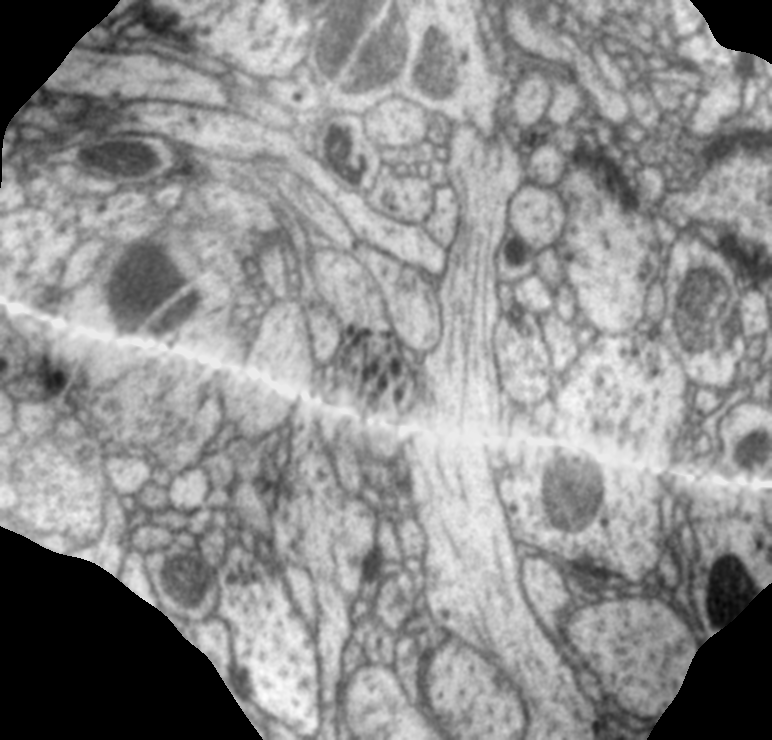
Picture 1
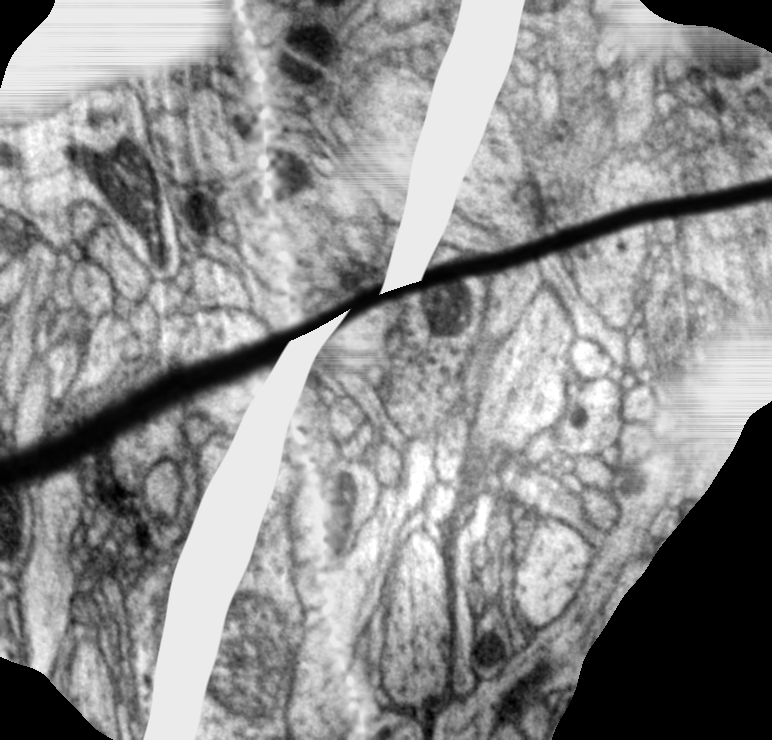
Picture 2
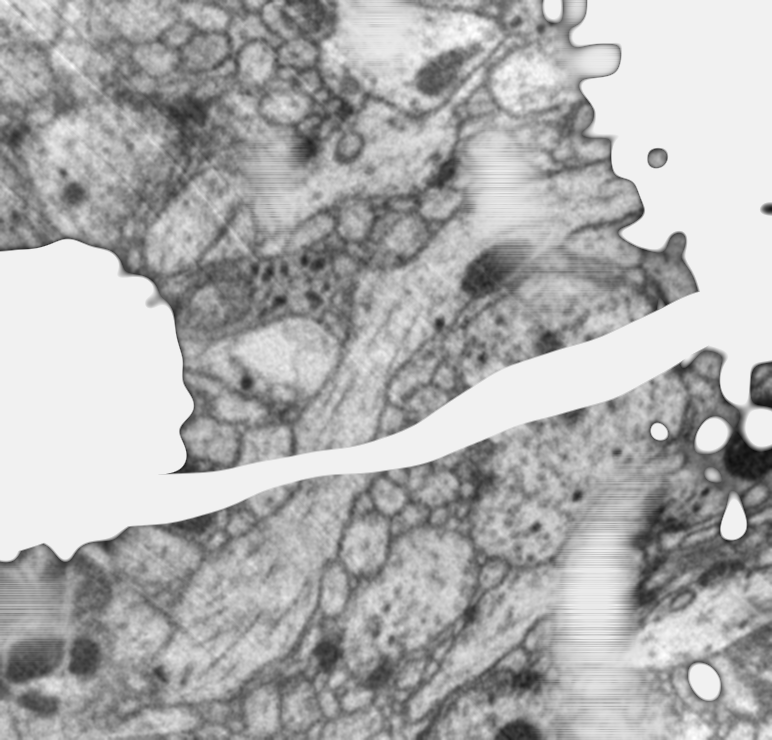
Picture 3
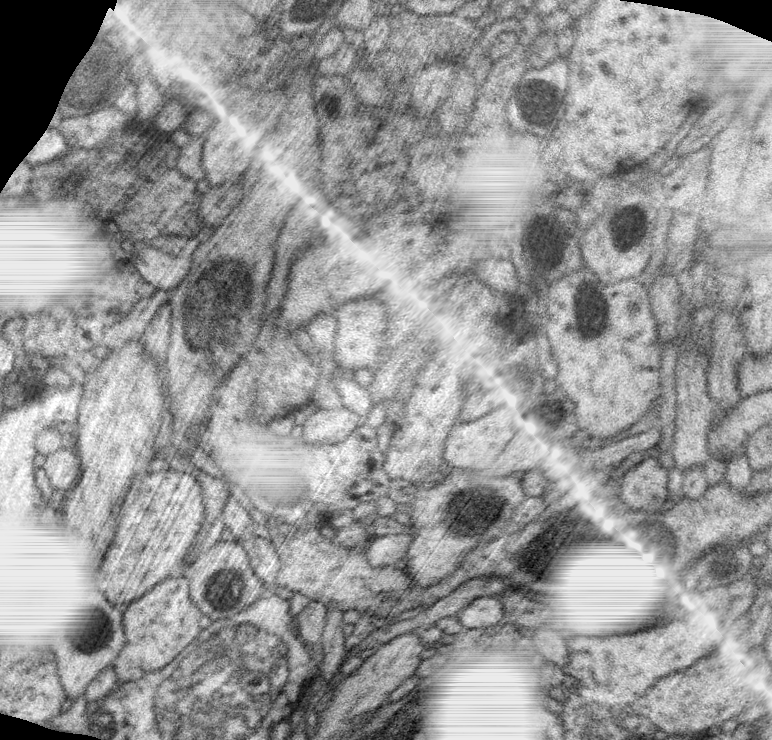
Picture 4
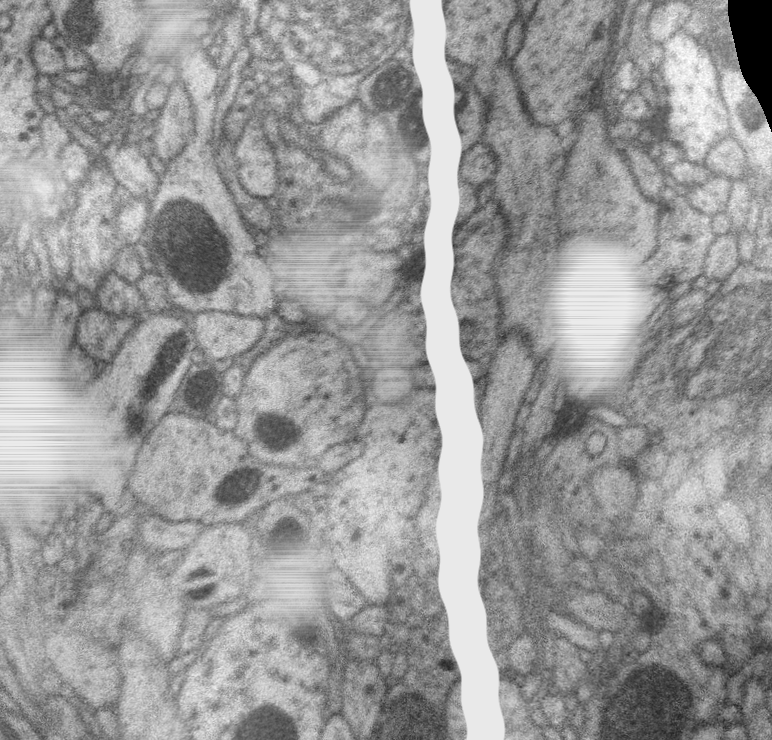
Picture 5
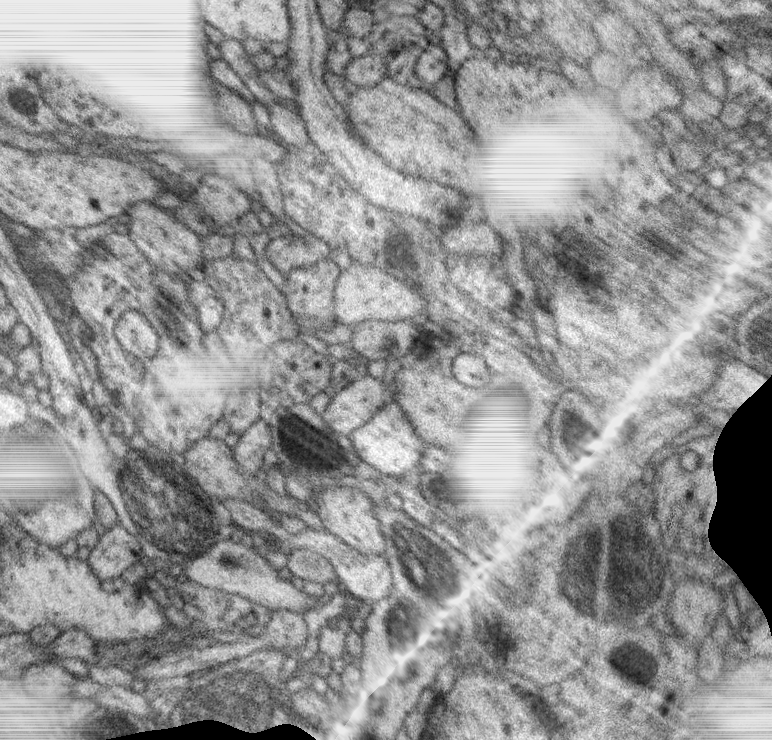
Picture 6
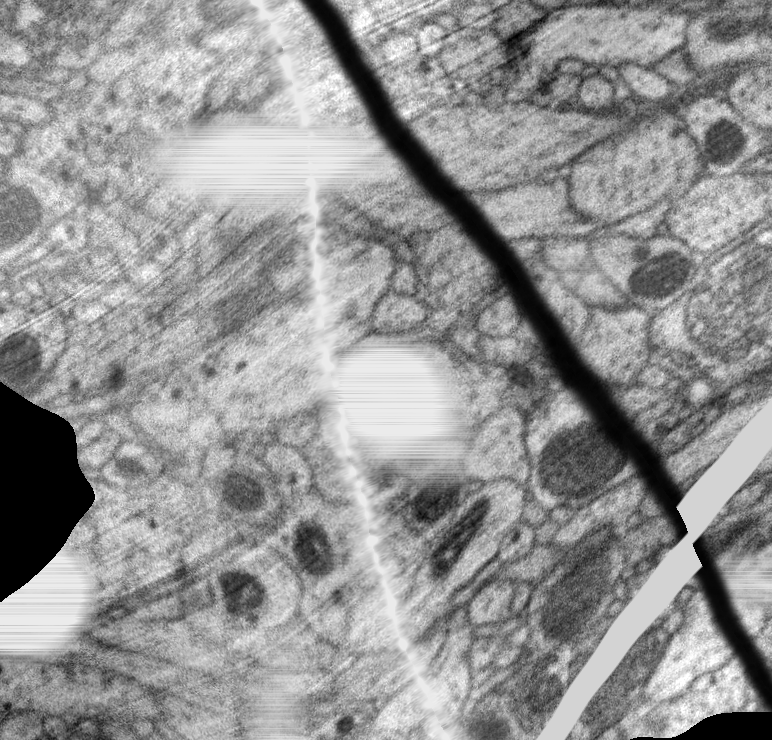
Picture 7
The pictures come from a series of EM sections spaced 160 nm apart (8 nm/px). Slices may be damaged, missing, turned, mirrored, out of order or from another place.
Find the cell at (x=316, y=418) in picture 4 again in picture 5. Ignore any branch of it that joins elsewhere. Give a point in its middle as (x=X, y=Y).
(x=350, y=311)

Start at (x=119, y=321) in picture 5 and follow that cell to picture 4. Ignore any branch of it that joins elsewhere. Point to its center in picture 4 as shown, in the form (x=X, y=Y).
(x=644, y=489)

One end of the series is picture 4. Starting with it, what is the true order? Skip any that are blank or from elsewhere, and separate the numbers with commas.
4, 7, 5, 2, 6, 1, 3

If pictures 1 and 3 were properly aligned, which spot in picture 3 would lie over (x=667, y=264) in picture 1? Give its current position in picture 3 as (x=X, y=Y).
(x=461, y=628)

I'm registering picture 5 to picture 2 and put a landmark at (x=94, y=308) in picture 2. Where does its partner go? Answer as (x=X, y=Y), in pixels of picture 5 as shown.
(x=107, y=274)

